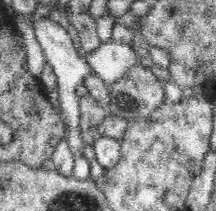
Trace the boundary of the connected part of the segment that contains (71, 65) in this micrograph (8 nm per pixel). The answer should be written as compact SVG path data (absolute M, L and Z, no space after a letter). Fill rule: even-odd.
M34 16L33 28L37 41L43 50L46 64L50 64L53 67L55 77L57 78L57 93L59 94L58 108L61 110L63 115L62 121L66 126L67 142L70 144L75 155L72 175L81 180L88 180L91 177L89 173L90 163L81 152L81 148L84 147L84 145L80 131L78 131L80 110L78 110L79 97L75 94L75 89L82 84L82 79L84 79L86 75L90 75L90 66L86 63L84 58L78 56L74 44L72 44L72 37L70 37L68 31L60 26L58 22L50 20L49 17Z

